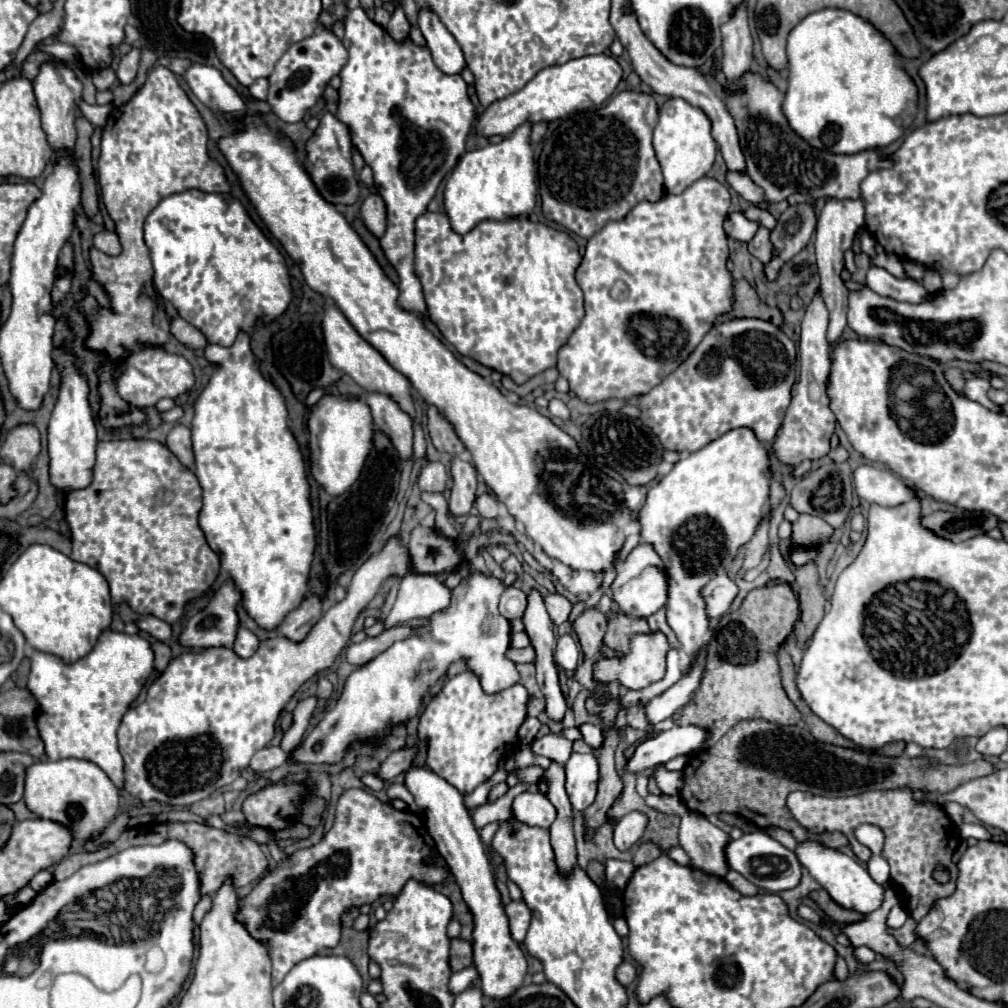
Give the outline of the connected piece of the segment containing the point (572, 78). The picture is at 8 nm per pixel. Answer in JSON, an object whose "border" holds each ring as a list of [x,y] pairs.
{"border":[[[596,54],[596,56],[582,56],[568,60],[566,64],[556,64],[540,70],[522,90],[516,94],[510,94],[504,100],[498,100],[486,108],[486,112],[478,118],[476,130],[482,136],[512,134],[520,124],[526,120],[534,122],[552,122],[562,116],[568,116],[572,112],[580,112],[602,106],[618,88],[620,80],[624,76],[622,66],[608,54]]]}

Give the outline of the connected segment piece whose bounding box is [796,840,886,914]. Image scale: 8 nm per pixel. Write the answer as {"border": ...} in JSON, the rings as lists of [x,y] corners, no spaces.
{"border":[[[804,842],[804,844],[798,844],[796,848],[796,856],[798,860],[802,862],[802,866],[808,868],[808,872],[818,880],[818,884],[822,888],[828,890],[830,898],[846,908],[846,910],[856,910],[860,914],[870,914],[874,912],[876,908],[880,908],[880,904],[884,902],[884,892],[886,892],[886,886],[874,882],[868,874],[868,870],[858,864],[854,858],[842,854],[842,852],[836,852],[836,850],[830,850],[830,848],[824,848],[816,842]]]}

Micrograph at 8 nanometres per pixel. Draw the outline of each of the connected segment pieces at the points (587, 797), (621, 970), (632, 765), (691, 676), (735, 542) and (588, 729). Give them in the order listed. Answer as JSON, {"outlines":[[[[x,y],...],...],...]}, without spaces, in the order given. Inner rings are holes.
{"outlines":[[[[576,754],[568,758],[566,768],[566,792],[574,812],[584,812],[596,796],[598,784],[598,762],[594,754]]],[[[620,964],[618,970],[616,970],[616,978],[618,978],[618,982],[624,984],[624,986],[628,986],[630,982],[634,982],[636,976],[638,976],[638,974],[636,974],[636,968],[634,968],[632,964]]],[[[674,726],[666,732],[658,732],[644,742],[640,742],[632,754],[632,758],[626,762],[624,770],[632,774],[642,774],[650,768],[656,768],[660,764],[666,764],[668,760],[690,754],[700,750],[704,744],[706,730],[696,726]]],[[[702,656],[696,660],[696,664],[692,666],[692,670],[688,674],[684,674],[672,688],[668,688],[666,692],[662,692],[660,696],[652,698],[644,712],[648,716],[650,724],[656,724],[668,716],[672,716],[678,708],[682,708],[688,702],[688,696],[692,694],[692,690],[698,688],[700,678],[702,678],[702,668],[700,668]]],[[[734,428],[724,436],[716,438],[714,442],[706,444],[702,450],[692,452],[688,458],[678,460],[670,474],[666,474],[660,482],[656,482],[648,490],[648,498],[638,514],[638,520],[642,522],[642,540],[652,544],[666,564],[668,574],[666,618],[682,644],[686,660],[692,660],[692,656],[696,656],[696,652],[704,648],[708,638],[708,618],[704,612],[700,588],[716,574],[724,572],[730,566],[732,558],[736,556],[736,550],[752,540],[762,520],[764,504],[768,504],[770,498],[770,482],[772,476],[766,448],[760,444],[760,440],[756,440],[756,434],[750,428]]],[[[580,724],[578,726],[578,730],[580,730],[580,734],[582,734],[582,738],[584,738],[584,742],[590,746],[590,748],[598,748],[600,744],[602,744],[602,732],[600,732],[600,728],[598,726],[594,726],[594,724]]]]}

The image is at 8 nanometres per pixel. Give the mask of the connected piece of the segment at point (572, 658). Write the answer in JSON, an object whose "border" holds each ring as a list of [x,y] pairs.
{"border":[[[564,634],[558,638],[558,646],[556,646],[556,662],[564,668],[564,670],[574,670],[578,664],[578,646],[572,640],[570,634]]]}

